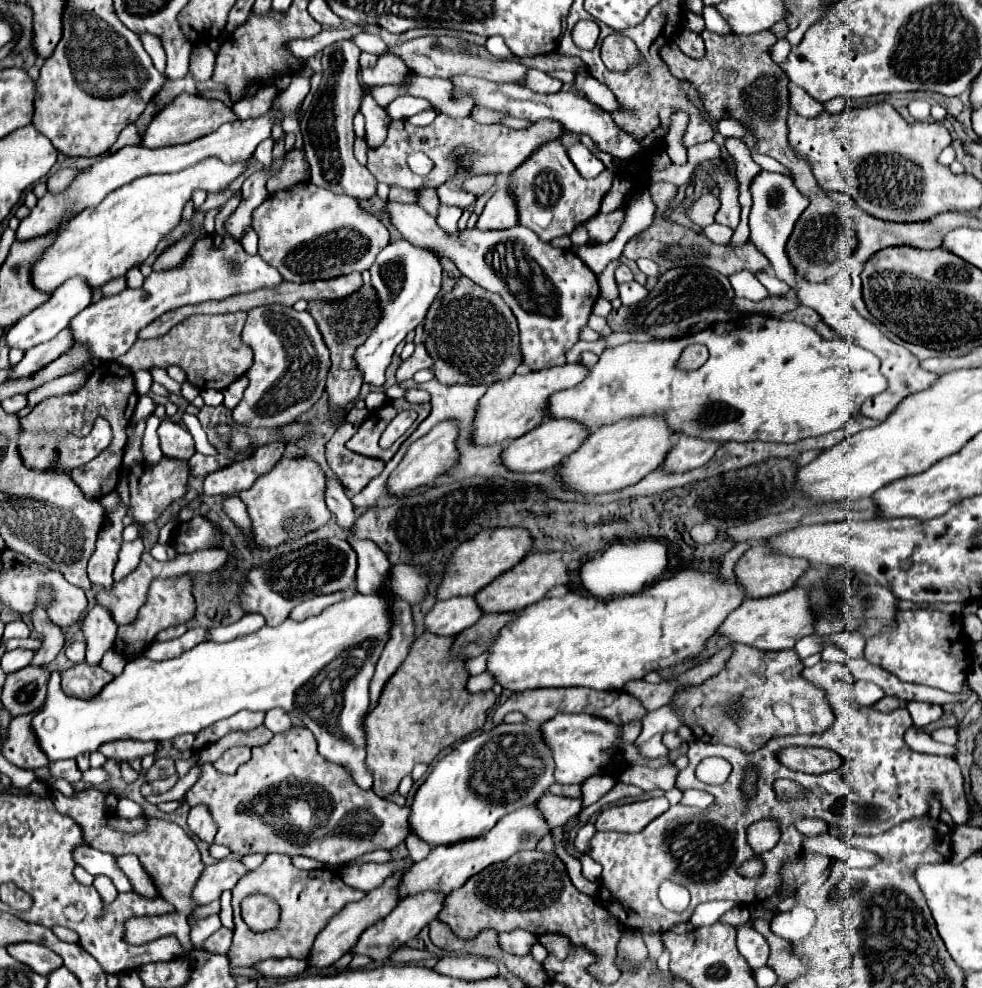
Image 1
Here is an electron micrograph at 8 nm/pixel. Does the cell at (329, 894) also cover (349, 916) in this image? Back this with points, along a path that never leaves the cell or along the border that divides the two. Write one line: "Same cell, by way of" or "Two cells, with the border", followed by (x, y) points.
Two cells, with the border (308, 959), (316, 937), (329, 923), (329, 920), (345, 908), (347, 904), (362, 900), (365, 897), (365, 892)

